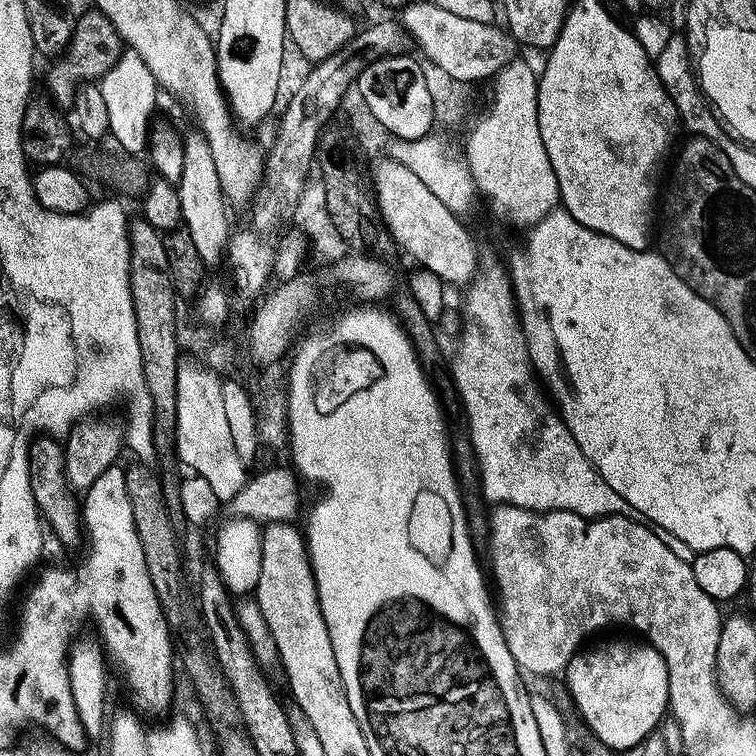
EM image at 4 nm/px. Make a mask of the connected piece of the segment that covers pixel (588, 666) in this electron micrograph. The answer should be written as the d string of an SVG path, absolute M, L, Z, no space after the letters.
M616 640L589 652L581 650L562 673L563 679L568 679L568 692L595 739L608 748L635 749L642 745L669 711L666 662L651 644L639 643L623 644Z

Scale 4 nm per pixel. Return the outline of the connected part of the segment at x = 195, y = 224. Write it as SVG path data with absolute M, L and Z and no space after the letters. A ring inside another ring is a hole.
M192 130L189 136L183 137L184 153L182 154L182 174L179 183L175 185L178 198L181 199L181 218L182 226L190 234L194 246L198 249L198 255L202 258L202 262L206 266L212 266L225 259L228 251L228 240L230 235L230 227L228 228L228 211L230 205L224 199L224 191L222 190L222 182L218 182L218 170L214 166L214 156L210 154L210 146L206 142L206 138L199 130Z

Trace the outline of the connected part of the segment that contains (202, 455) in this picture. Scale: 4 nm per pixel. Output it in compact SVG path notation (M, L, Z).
M181 363L177 370L177 420L175 451L180 451L180 460L189 473L206 478L207 484L217 494L220 502L229 502L234 498L250 477L250 472L238 458L237 447L234 446L233 435L230 434L229 419L226 418L225 403L222 400L222 380L217 373L203 363Z

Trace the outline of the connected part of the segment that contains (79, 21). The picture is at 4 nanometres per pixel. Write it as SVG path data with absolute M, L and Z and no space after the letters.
M90 8L81 17L75 19L75 30L67 50L52 61L48 72L48 92L61 104L59 107L70 110L73 106L76 91L82 83L100 80L119 59L124 44L113 23L97 8Z

